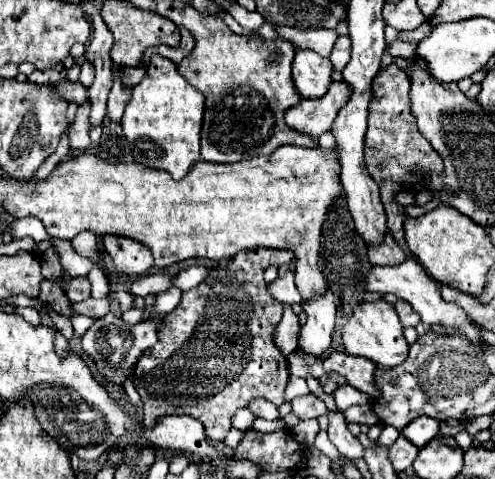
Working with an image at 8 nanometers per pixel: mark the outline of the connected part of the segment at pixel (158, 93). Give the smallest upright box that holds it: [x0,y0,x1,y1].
[120,55,204,181]

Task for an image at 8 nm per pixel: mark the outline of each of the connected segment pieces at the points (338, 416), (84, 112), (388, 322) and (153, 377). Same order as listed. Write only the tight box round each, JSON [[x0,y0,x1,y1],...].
[[328,411,364,461],[70,101,90,151],[342,299,408,367],[134,249,292,441]]

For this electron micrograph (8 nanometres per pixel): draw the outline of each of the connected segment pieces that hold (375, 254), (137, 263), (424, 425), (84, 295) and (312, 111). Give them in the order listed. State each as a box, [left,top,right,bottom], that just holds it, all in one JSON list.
[[368,233,406,265],[102,235,152,277],[400,415,440,447],[66,277,90,303],[284,81,350,139]]

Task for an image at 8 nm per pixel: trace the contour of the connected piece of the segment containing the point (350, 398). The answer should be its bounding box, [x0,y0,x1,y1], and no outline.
[334,385,370,411]

